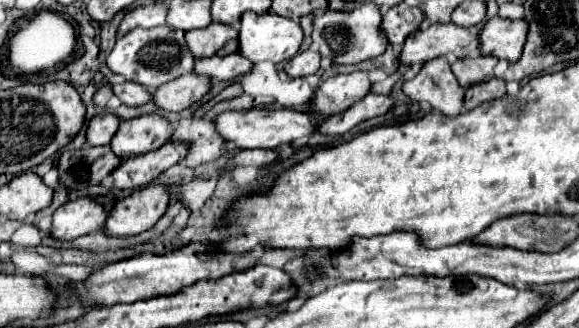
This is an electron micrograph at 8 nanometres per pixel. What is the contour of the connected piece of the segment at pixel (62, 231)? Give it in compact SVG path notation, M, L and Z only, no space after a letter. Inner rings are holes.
M97 195L97 197L79 197L65 205L61 205L53 213L51 237L71 241L81 235L89 235L99 231L109 219L109 211L113 211L115 195Z

